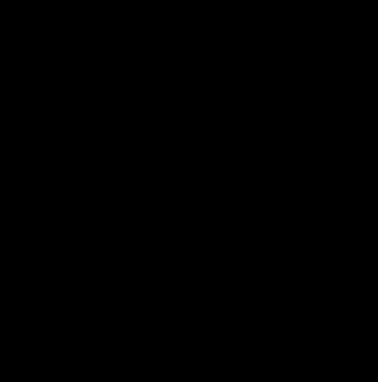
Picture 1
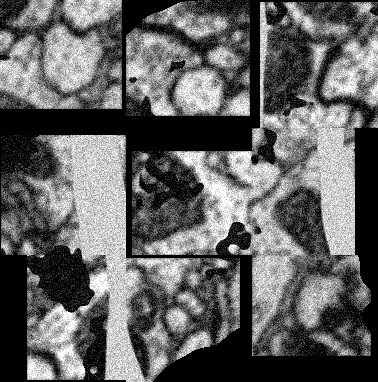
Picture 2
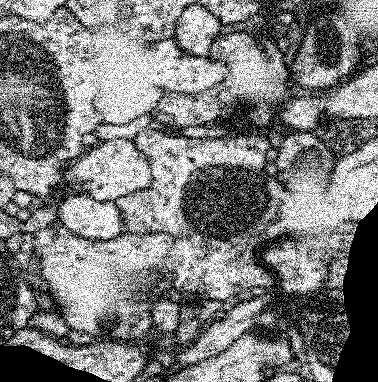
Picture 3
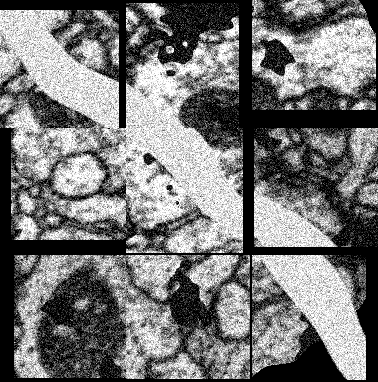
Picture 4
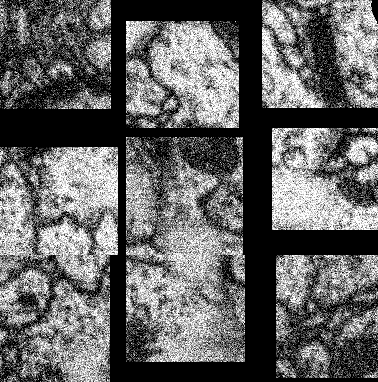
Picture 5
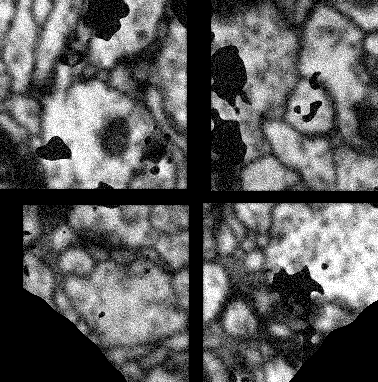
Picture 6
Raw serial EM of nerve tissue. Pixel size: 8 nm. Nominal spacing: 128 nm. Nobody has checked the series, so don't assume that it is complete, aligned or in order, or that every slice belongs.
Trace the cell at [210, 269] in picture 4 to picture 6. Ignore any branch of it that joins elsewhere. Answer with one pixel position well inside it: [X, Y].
[311, 157]

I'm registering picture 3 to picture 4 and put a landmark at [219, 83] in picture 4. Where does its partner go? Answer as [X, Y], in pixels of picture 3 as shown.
[238, 236]

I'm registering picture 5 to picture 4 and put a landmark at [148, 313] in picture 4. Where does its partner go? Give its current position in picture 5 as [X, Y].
[97, 286]

